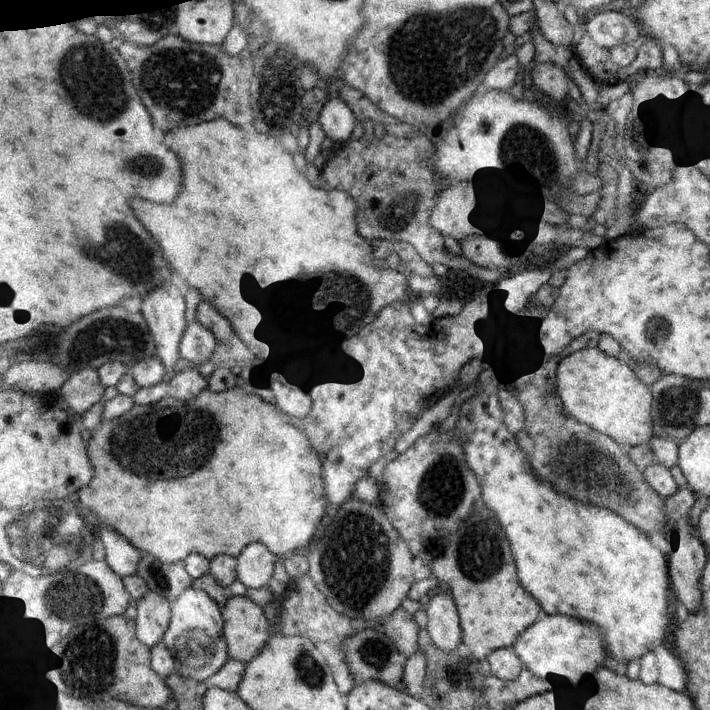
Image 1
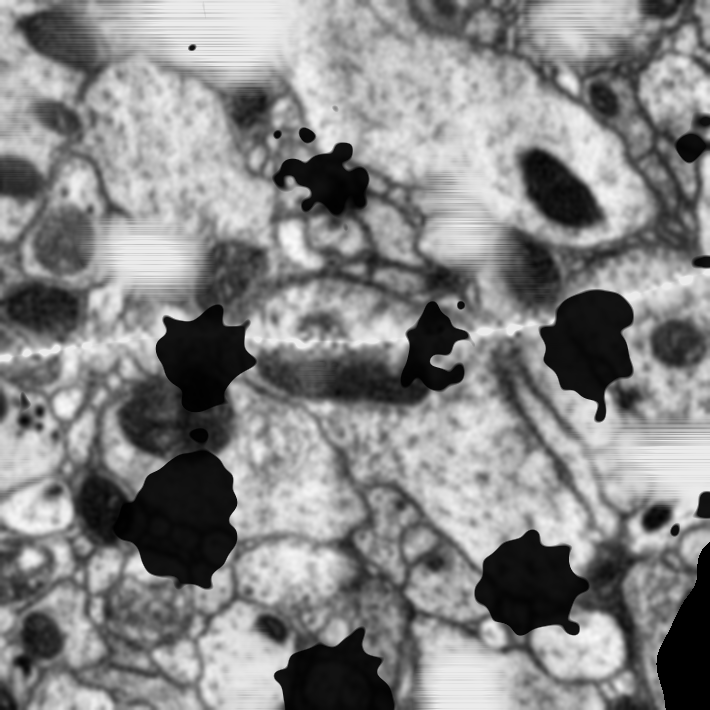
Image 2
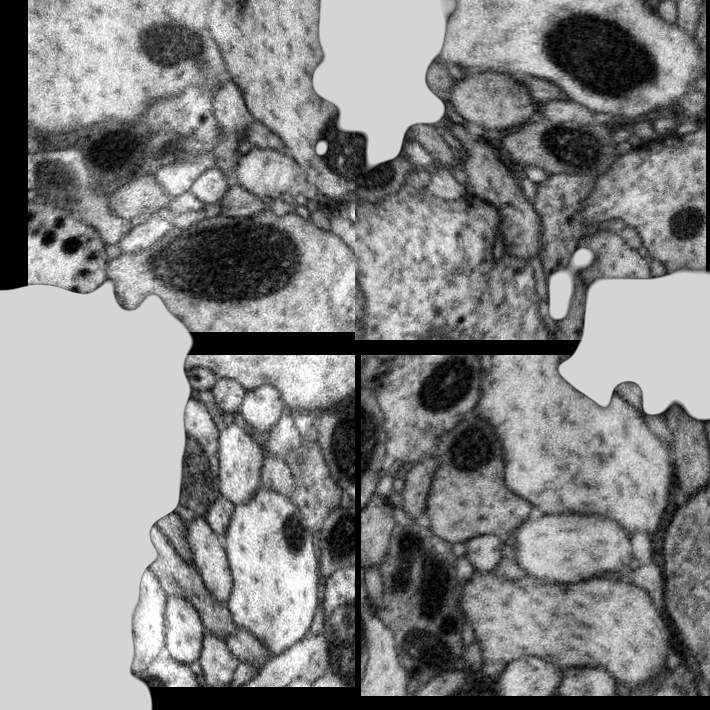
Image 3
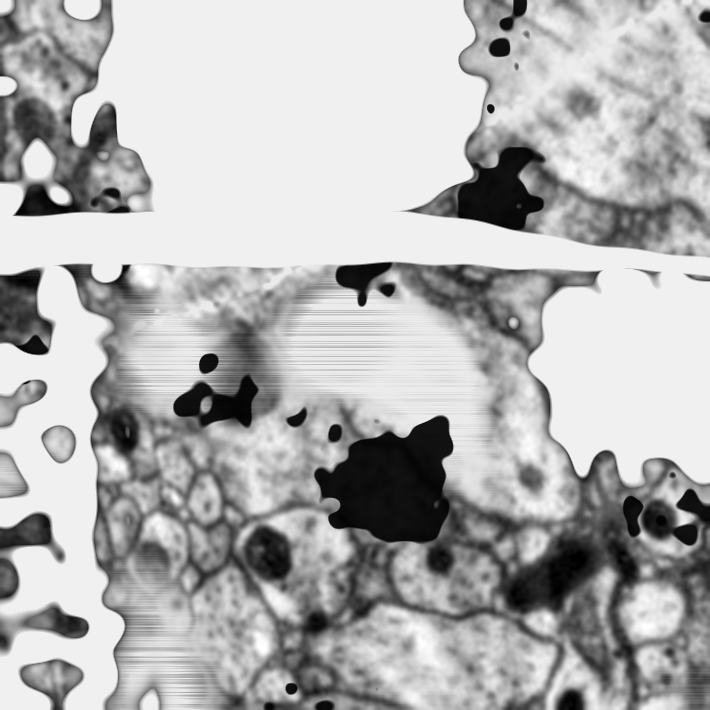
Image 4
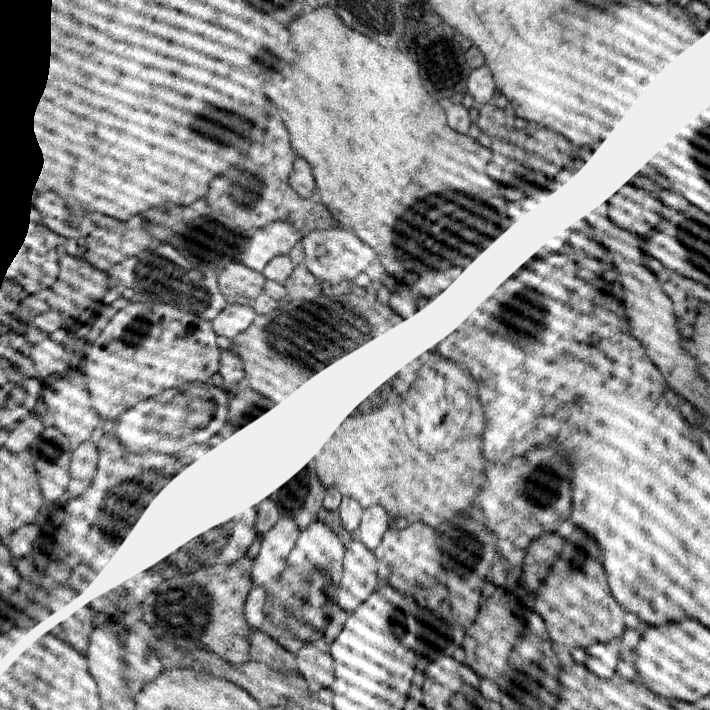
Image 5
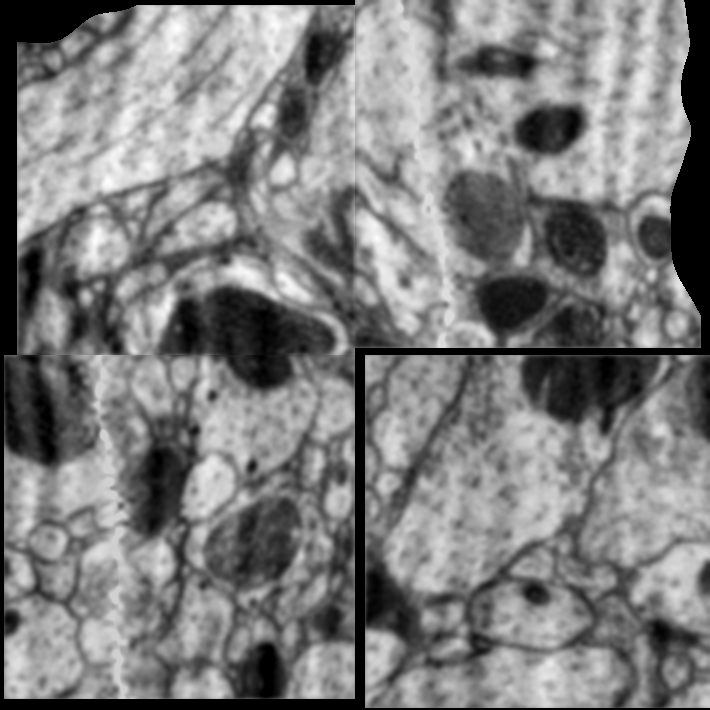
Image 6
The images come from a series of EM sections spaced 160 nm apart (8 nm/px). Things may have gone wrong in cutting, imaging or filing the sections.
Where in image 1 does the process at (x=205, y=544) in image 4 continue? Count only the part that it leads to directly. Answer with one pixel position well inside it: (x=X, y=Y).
(x=247, y=631)

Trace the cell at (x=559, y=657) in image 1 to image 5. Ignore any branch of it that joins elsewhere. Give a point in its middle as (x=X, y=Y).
(x=685, y=664)

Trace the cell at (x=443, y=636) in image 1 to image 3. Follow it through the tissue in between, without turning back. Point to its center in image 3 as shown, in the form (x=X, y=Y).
(x=419, y=479)

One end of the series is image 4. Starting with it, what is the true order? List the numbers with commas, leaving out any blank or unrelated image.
4, 6, 2, 5, 3, 1

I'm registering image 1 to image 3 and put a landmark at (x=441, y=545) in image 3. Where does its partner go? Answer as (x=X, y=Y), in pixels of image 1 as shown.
(x=480, y=658)

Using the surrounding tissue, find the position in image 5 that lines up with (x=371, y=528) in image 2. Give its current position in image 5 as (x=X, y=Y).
(x=513, y=522)

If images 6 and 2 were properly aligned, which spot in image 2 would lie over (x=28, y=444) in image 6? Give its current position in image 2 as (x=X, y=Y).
(x=218, y=444)

